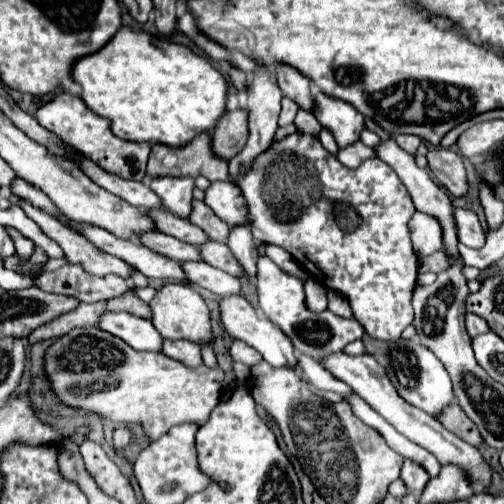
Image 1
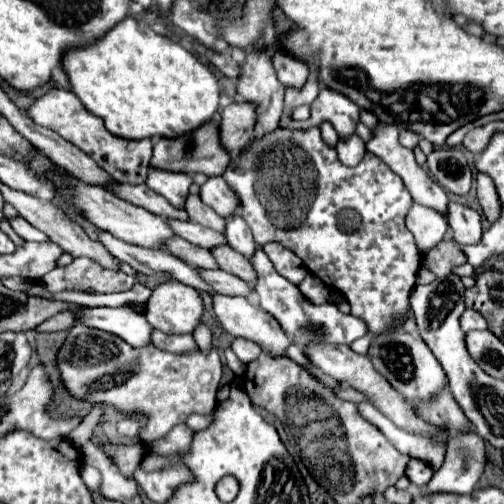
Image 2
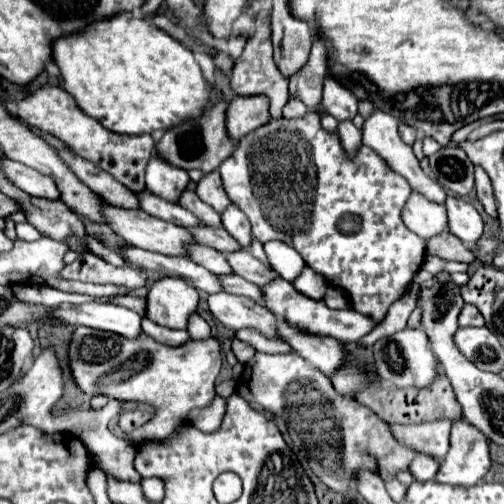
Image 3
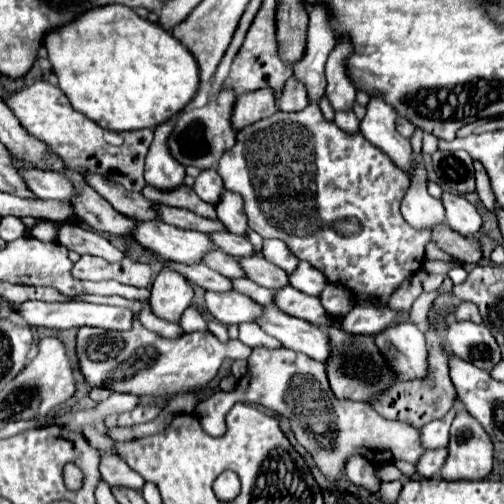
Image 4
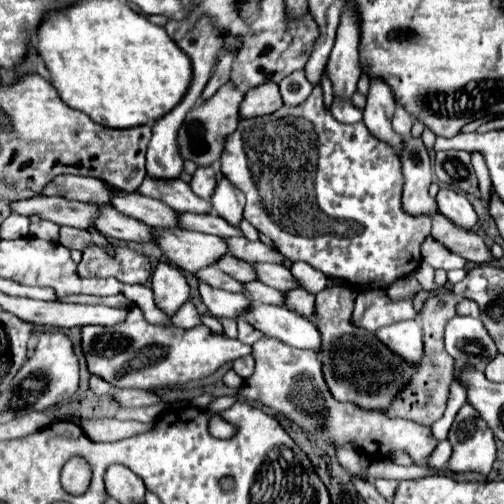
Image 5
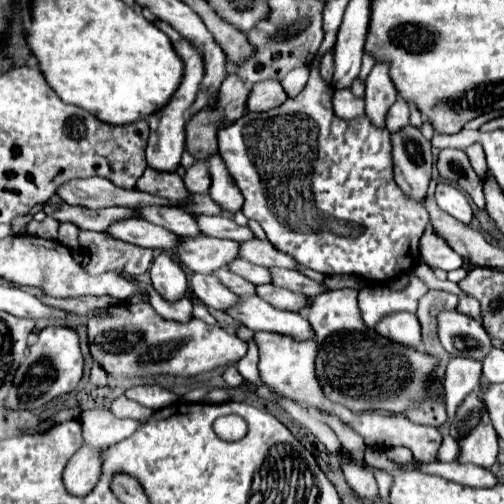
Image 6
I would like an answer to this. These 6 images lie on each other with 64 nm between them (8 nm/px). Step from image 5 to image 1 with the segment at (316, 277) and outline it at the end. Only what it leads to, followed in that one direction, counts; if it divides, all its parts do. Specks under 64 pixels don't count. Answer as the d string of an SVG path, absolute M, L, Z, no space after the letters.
M308 278L304 282L304 292L306 292L306 304L312 312L322 312L326 308L326 292L328 288L324 288L320 282Z

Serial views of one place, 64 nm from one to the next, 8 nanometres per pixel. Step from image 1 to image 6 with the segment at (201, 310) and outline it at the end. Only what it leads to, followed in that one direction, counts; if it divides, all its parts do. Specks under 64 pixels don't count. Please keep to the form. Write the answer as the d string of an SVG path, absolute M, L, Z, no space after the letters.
M160 252L152 262L150 274L152 274L154 288L168 302L182 298L188 290L188 280L186 280L184 268L174 260L172 254Z

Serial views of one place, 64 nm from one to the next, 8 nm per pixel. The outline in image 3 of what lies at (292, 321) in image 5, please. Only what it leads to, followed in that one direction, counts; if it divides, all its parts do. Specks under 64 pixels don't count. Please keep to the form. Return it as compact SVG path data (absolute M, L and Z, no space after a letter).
M280 316L276 320L276 332L286 344L292 346L296 354L304 356L308 364L320 368L328 376L332 376L332 372L336 372L336 368L340 368L340 364L344 362L346 348L330 336L314 336L310 332L304 332L302 328L288 324Z

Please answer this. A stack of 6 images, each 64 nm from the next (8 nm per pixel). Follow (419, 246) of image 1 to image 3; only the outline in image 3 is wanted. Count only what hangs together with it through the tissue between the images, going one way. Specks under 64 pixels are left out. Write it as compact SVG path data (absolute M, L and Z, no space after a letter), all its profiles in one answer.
M412 190L402 208L402 220L412 232L424 236L426 240L436 236L436 232L442 232L448 224L444 204L436 204L416 190Z

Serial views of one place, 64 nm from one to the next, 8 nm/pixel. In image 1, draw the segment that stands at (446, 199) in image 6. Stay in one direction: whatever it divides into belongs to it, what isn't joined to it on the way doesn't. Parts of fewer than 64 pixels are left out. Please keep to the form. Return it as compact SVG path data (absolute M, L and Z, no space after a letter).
M456 208L454 210L454 222L456 222L458 242L462 242L470 248L484 246L484 230L480 226L476 212L466 210L466 208Z

